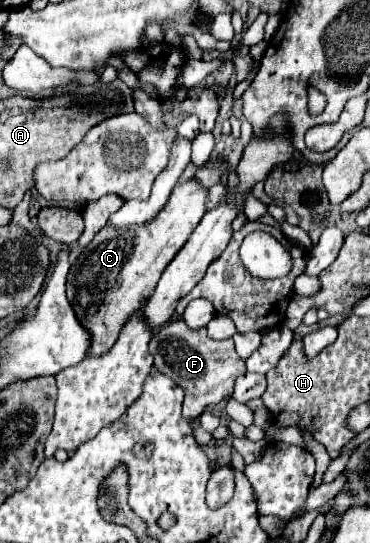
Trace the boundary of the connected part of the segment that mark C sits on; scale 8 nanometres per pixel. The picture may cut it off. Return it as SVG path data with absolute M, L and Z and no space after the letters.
M189 180L175 186L165 208L141 226L105 226L77 256L67 276L67 300L75 310L77 320L91 334L89 356L103 356L113 348L121 328L153 294L161 272L185 246L195 226L205 214L207 190Z

